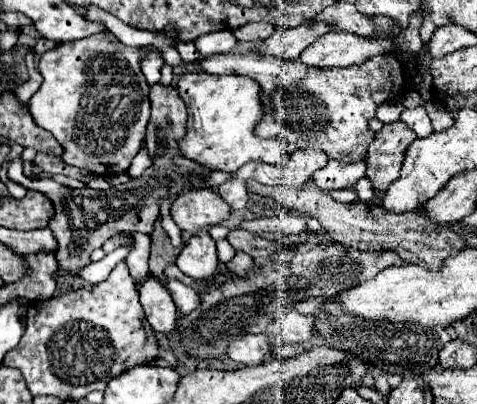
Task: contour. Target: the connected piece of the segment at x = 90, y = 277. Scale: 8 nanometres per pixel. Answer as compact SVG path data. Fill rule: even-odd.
M134 245L122 247L122 249L116 249L116 251L108 253L108 255L106 255L102 261L98 261L98 263L88 263L86 267L80 269L78 279L82 279L82 281L88 283L88 285L98 285L98 283L102 283L102 281L110 275L110 271L116 267L116 263L122 261L132 249L134 249Z

